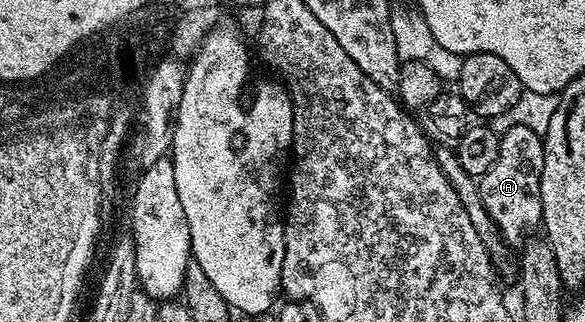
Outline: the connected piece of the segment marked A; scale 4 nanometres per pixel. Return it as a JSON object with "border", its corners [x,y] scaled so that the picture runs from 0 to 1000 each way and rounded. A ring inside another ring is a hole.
{"border":[[[875,391],[853,419],[851,438],[855,478],[848,478],[841,528],[817,559],[817,599],[860,745],[867,761],[885,764],[901,742],[899,717],[918,711],[926,689],[923,540],[930,528],[930,453],[926,425],[903,391]]]}

